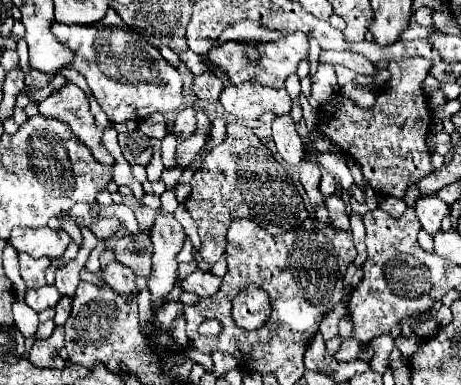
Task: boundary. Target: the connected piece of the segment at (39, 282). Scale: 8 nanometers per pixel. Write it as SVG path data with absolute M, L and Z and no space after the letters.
M19 252L21 264L21 278L27 288L41 288L45 286L45 272L51 266L51 258L31 258L25 252Z

